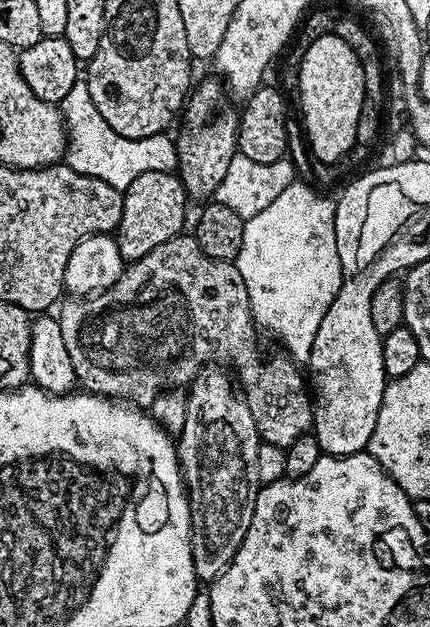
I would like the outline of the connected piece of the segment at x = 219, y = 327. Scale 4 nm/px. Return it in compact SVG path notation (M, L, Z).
M179 235L172 239L168 239L168 243L160 243L160 247L155 247L154 250L148 251L148 255L144 255L140 260L129 262L129 264L125 266L120 277L116 280L116 283L111 286L110 289L105 289L102 292L95 292L93 295L87 296L85 298L87 301L78 302L63 300L61 302L56 316L60 323L60 332L64 334L64 343L68 347L68 355L72 359L72 367L78 376L78 385L81 386L85 392L96 393L100 397L117 399L123 403L133 402L135 406L146 407L171 383L182 383L178 381L189 383L202 372L204 367L209 366L211 363L226 363L222 361L230 361L231 366L229 365L229 368L236 374L236 381L240 386L240 392L248 403L248 411L252 413L252 419L256 419L259 438L267 445L281 445L285 447L292 443L296 443L296 439L307 436L307 434L311 432L314 423L314 402L303 370L301 373L301 371L298 370L301 368L282 351L279 351L275 357L262 358L262 353L258 350L257 343L254 342L256 326L254 323L254 316L250 313L248 287L244 287L244 279L240 275L237 264L232 261L212 259L208 255L204 255L204 250L200 248L197 236L186 236L187 235Z

